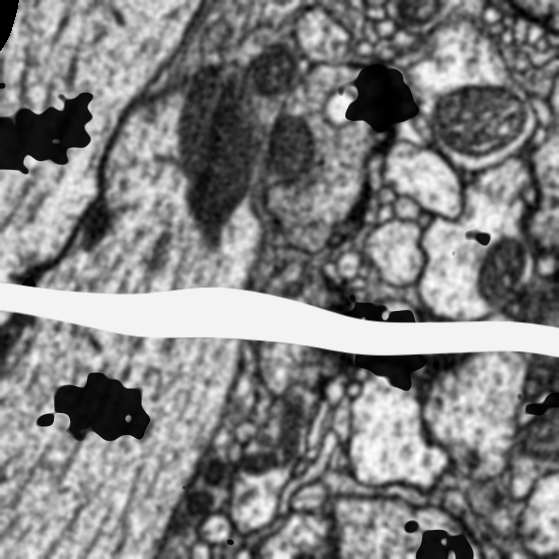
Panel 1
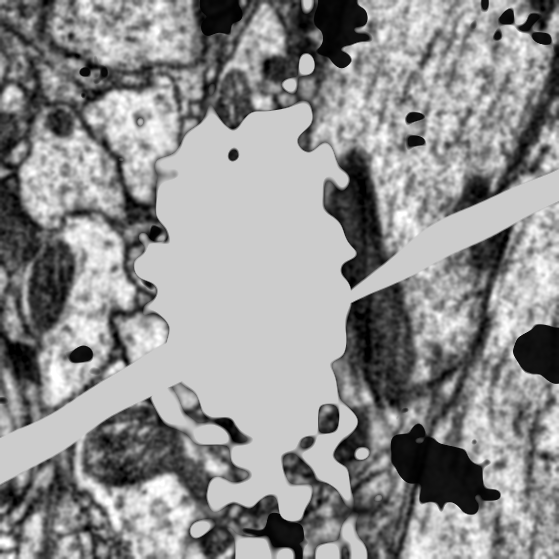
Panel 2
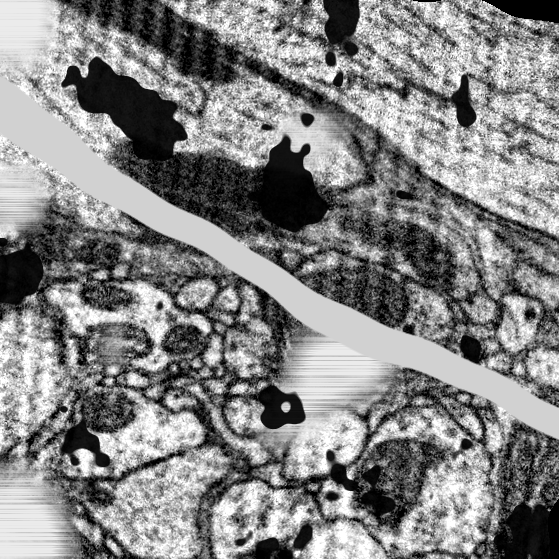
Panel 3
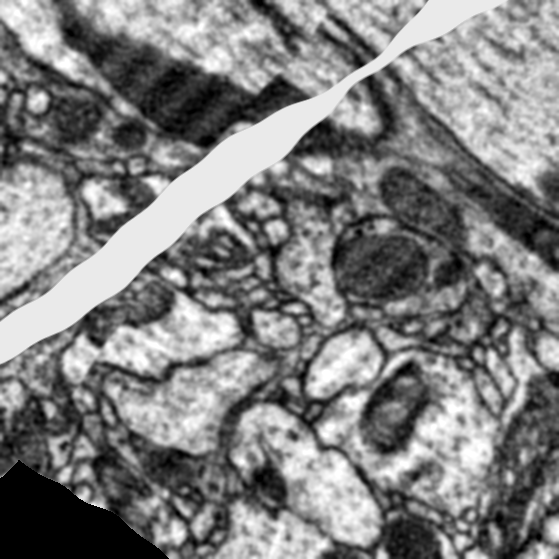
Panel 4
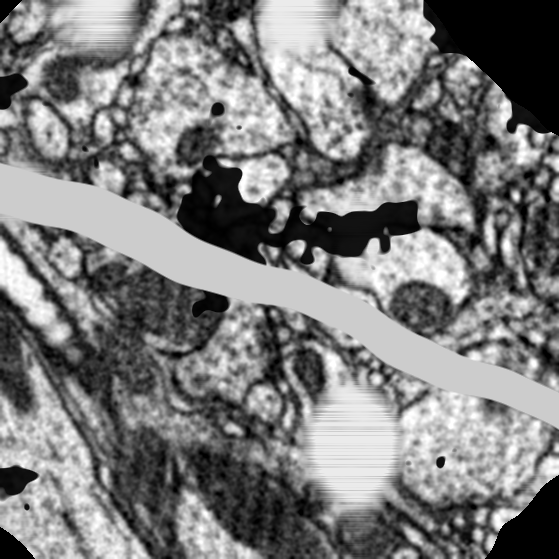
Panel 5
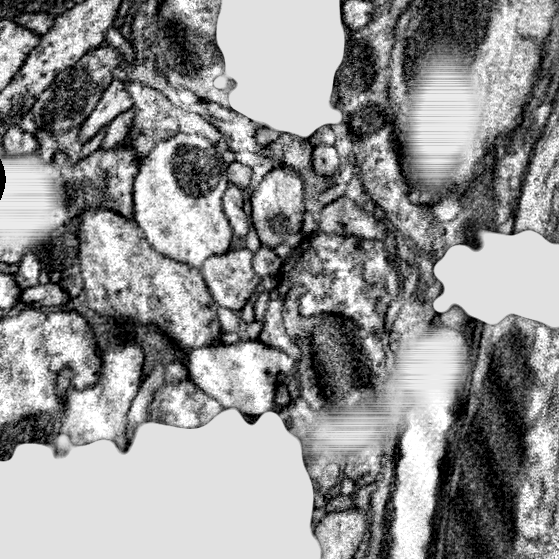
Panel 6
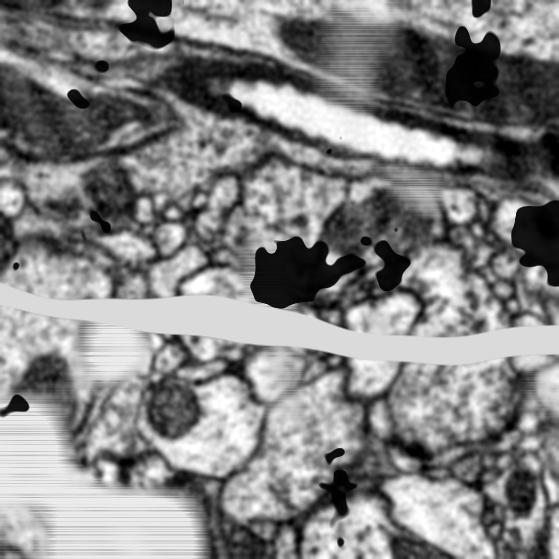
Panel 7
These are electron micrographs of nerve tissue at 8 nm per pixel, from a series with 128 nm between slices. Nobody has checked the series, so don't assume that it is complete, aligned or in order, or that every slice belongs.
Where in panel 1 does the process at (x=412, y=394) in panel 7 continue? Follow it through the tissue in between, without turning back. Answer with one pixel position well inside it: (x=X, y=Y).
(x=481, y=116)

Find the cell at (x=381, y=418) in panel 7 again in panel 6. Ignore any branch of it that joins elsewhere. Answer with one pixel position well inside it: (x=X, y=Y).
(x=176, y=371)

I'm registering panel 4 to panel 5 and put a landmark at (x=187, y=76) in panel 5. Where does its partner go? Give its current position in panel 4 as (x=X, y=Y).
(x=439, y=451)

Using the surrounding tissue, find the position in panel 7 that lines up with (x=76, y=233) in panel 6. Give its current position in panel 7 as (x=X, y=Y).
(x=226, y=536)

